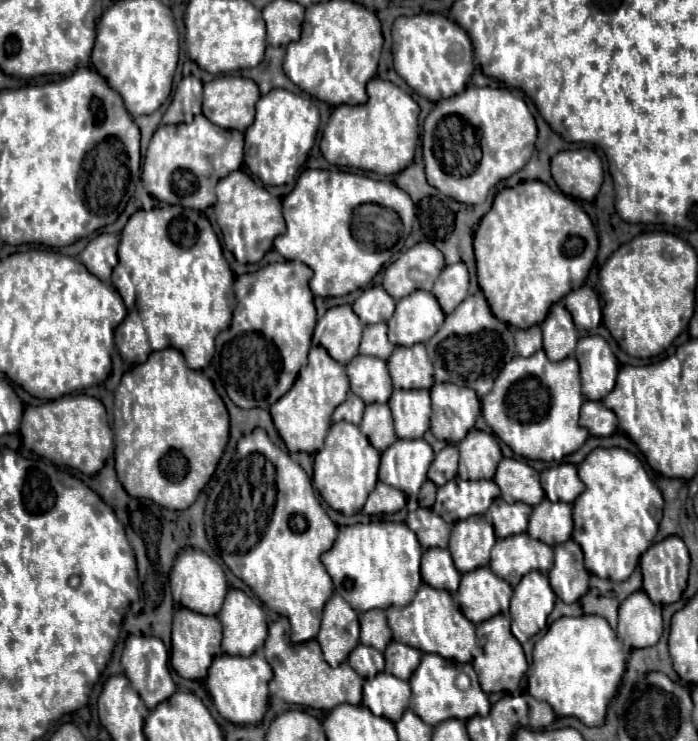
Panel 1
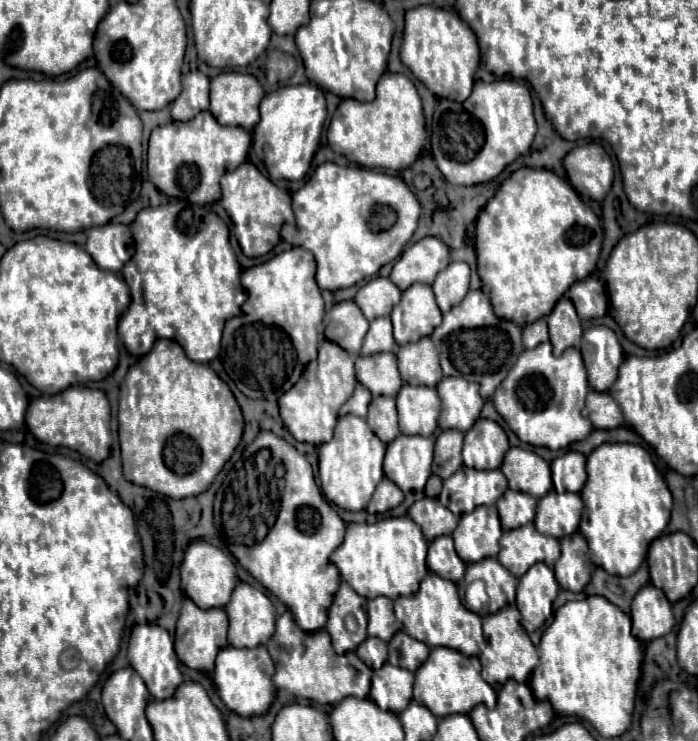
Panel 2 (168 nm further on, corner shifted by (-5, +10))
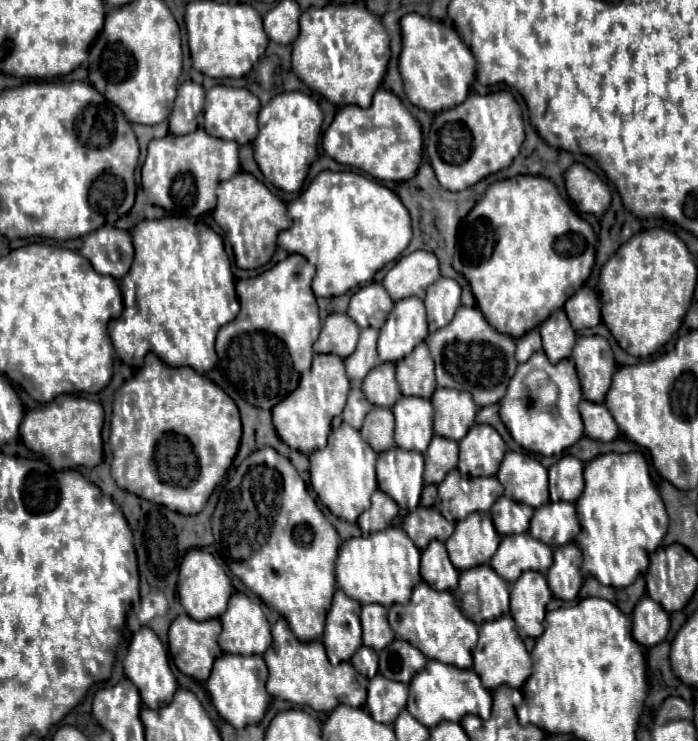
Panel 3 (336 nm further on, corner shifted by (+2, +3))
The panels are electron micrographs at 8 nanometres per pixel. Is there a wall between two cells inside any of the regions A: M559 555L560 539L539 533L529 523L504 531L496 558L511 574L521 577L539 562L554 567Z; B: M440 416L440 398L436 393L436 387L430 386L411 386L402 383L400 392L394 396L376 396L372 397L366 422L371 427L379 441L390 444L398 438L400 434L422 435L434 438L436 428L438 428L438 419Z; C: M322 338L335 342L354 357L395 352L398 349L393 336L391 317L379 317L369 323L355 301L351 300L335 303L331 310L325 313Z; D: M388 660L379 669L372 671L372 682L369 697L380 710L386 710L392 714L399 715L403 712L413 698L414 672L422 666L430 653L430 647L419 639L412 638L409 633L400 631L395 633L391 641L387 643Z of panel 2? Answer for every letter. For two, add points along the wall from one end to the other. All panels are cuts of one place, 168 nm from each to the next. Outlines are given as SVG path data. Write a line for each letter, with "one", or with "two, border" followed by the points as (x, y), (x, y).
A: one
B: two, border (396, 397), (395, 406), (398, 428), (402, 432)
C: two, border (370, 323), (362, 339), (359, 355)
D: two, border (387, 663), (399, 668), (408, 669), (413, 673)

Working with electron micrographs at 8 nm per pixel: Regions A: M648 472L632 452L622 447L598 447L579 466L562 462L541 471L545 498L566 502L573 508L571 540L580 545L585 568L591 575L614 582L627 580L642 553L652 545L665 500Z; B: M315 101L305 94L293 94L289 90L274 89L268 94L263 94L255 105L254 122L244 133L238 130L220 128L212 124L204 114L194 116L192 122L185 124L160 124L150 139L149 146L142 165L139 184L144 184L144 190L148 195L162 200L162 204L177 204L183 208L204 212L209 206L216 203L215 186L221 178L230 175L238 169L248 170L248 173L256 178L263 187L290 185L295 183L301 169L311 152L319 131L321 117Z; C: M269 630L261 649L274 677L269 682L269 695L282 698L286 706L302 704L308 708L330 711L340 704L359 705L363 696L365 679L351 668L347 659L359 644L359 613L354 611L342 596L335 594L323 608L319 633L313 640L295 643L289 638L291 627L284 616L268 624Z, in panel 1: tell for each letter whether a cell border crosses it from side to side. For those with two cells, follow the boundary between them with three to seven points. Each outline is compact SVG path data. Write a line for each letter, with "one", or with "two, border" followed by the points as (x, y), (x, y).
A: two, border (577, 466), (577, 475), (584, 486), (571, 505)
B: two, border (243, 133), (244, 150), (242, 162), (244, 167)
C: two, border (315, 638), (319, 643), (323, 659), (329, 665), (336, 666), (342, 661), (346, 661)

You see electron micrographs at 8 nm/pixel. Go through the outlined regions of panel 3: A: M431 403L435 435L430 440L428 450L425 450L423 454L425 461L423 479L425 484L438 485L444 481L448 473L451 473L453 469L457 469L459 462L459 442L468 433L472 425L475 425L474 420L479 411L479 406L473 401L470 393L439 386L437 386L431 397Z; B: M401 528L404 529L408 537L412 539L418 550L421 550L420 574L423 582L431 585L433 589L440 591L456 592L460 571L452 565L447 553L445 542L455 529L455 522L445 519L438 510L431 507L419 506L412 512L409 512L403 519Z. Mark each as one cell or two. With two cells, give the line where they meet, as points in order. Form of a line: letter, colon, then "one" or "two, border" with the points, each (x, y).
A: two, border (435, 435), (446, 436), (458, 442)
B: two, border (444, 542), (433, 539), (421, 550)

